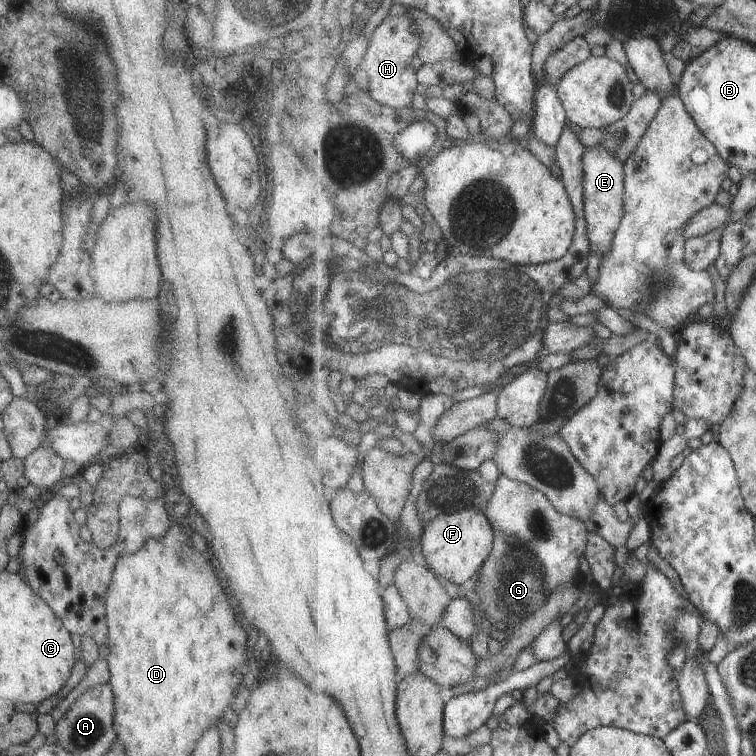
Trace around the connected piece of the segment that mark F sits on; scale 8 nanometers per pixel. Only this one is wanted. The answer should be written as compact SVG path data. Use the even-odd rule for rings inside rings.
M478 507L445 513L423 526L418 556L440 580L464 586L479 572L494 545L496 532L489 517Z

